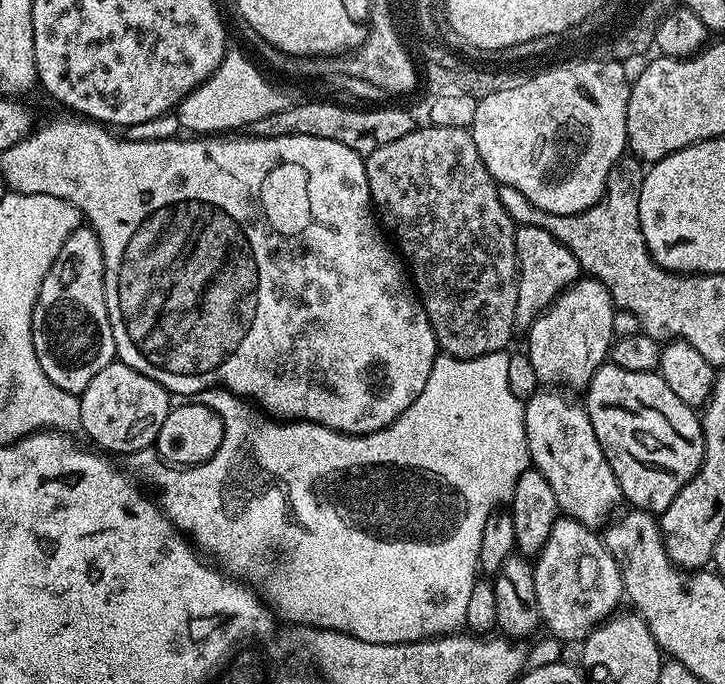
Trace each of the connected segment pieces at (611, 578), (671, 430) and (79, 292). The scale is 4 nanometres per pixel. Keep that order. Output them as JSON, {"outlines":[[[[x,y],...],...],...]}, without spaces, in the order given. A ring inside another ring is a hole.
{"outlines":[[[[561,518],[554,522],[550,530],[550,538],[546,538],[546,544],[542,546],[540,555],[535,557],[532,577],[534,590],[538,590],[538,610],[543,627],[545,629],[548,627],[553,637],[564,642],[583,641],[593,627],[613,615],[625,599],[622,574],[614,558],[606,550],[603,539],[593,529],[577,520]]],[[[606,362],[586,385],[586,407],[594,426],[594,434],[618,478],[621,497],[629,500],[633,509],[659,514],[674,502],[678,490],[694,478],[704,460],[704,426],[697,409],[692,408],[656,372],[622,370],[617,364]]],[[[81,226],[68,235],[66,242],[62,242],[58,254],[52,259],[50,270],[42,278],[32,311],[32,341],[34,354],[38,354],[38,362],[46,378],[50,378],[54,386],[62,386],[62,390],[67,392],[84,392],[86,386],[90,386],[94,374],[117,359],[110,314],[106,310],[104,259],[98,238],[91,228]]]]}

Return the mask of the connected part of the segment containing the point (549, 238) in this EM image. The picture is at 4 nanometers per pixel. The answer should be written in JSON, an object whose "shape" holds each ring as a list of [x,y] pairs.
{"shape":[[[522,224],[516,230],[516,271],[518,273],[518,306],[514,306],[515,327],[526,330],[551,306],[557,296],[581,279],[582,269],[578,258],[554,234],[538,226]]]}

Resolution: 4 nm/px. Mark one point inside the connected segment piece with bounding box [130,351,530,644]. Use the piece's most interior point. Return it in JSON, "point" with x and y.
{"point":[377,536]}

